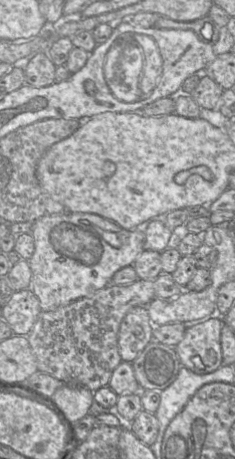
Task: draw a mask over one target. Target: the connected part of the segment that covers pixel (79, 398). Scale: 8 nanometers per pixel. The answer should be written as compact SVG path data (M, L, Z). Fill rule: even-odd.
M62 385L51 396L57 408L73 423L89 413L93 392L78 386Z

